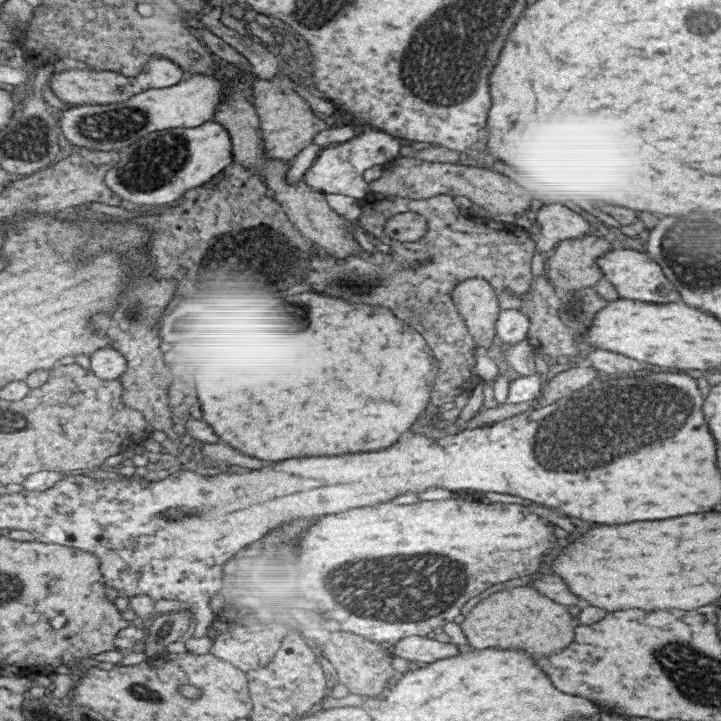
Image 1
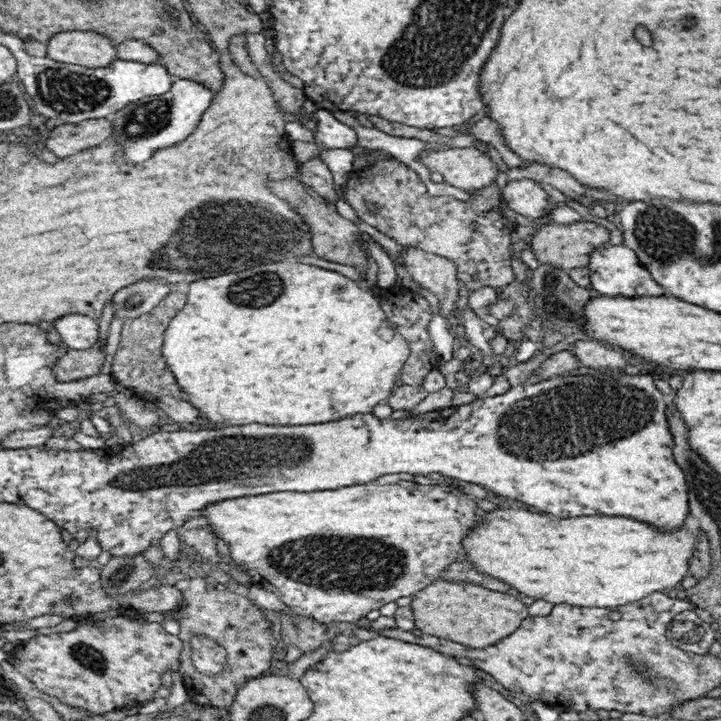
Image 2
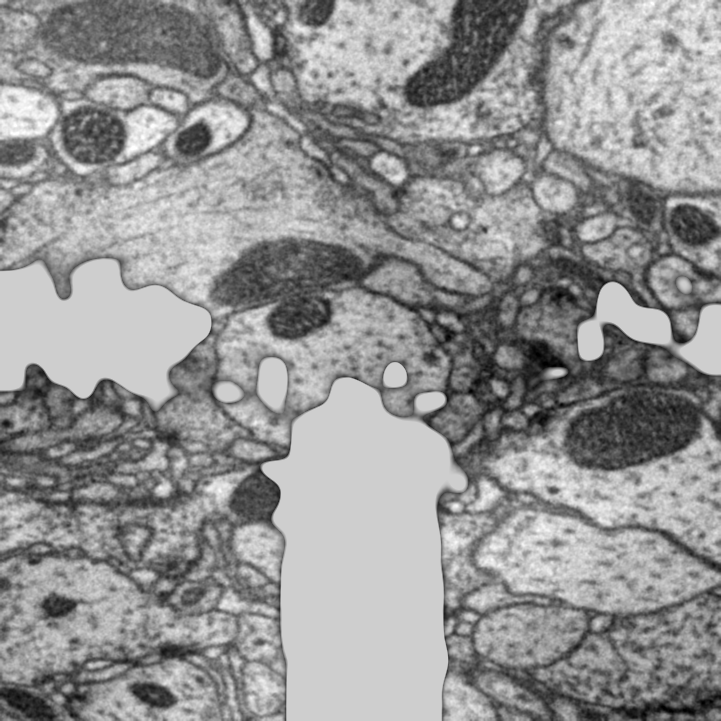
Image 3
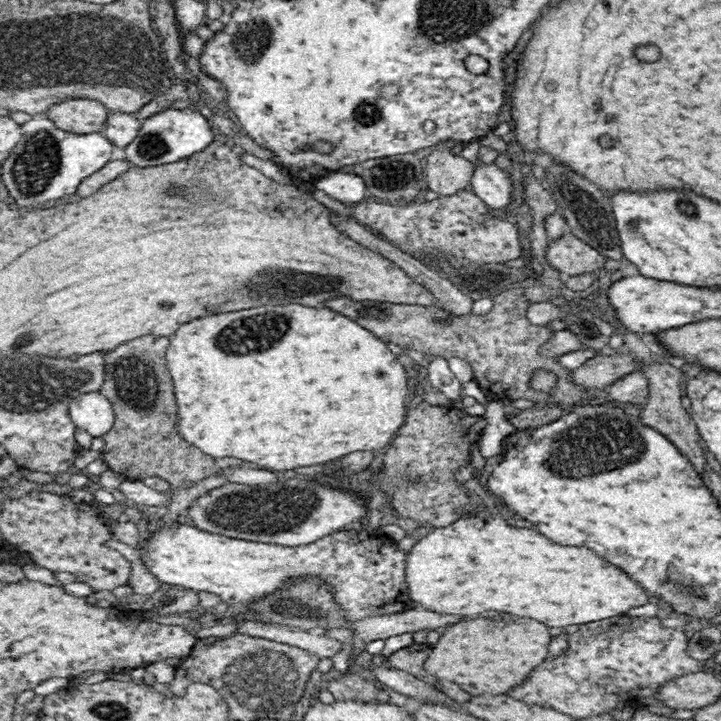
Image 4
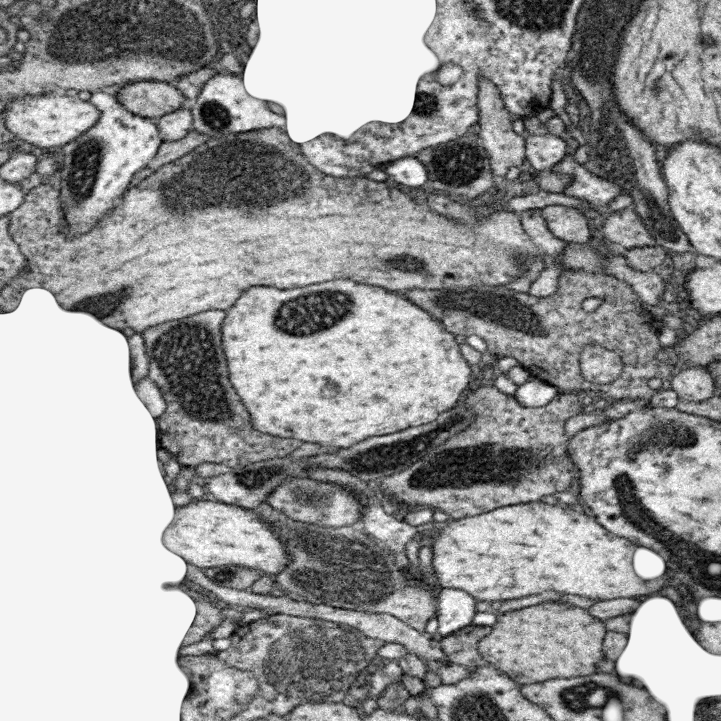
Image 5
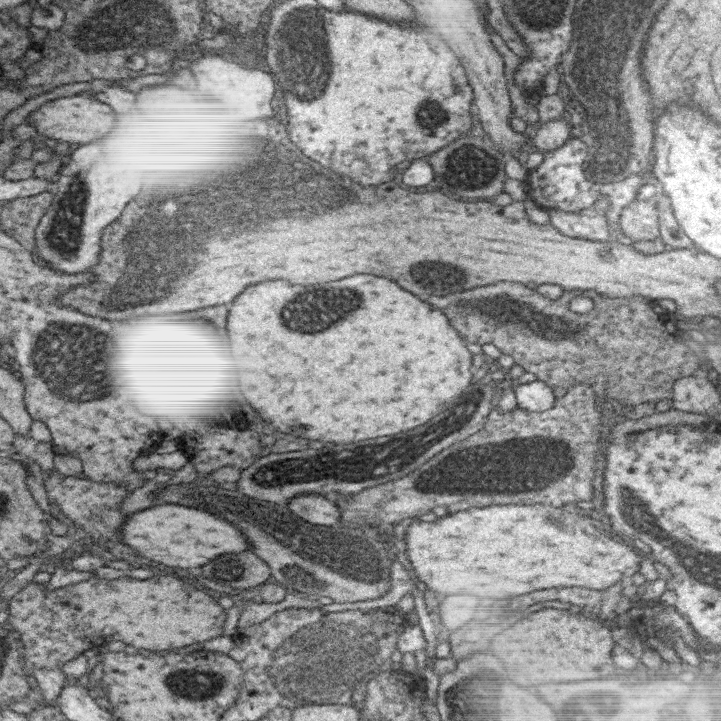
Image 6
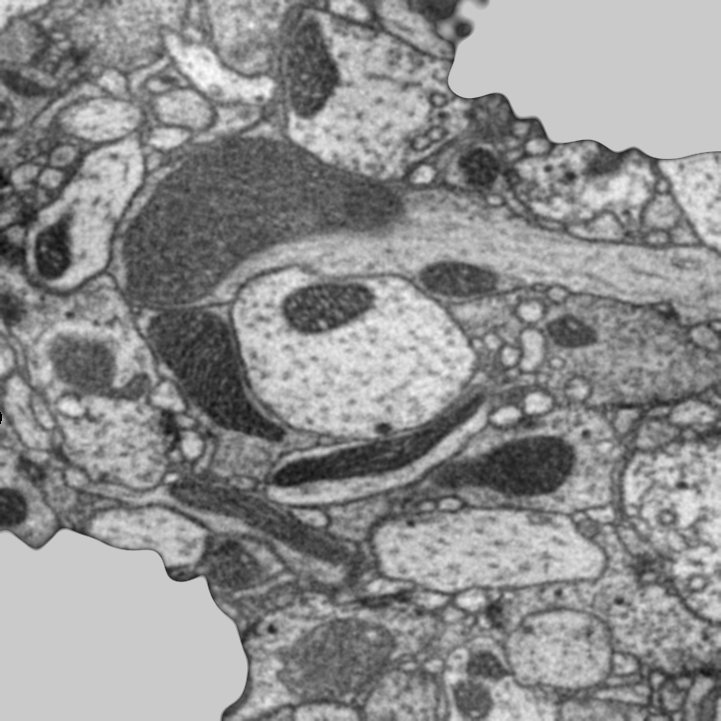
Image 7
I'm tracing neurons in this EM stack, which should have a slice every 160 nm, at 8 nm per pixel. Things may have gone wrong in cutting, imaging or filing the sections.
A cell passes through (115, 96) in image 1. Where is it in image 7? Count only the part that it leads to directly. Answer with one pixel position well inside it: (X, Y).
(184, 108)

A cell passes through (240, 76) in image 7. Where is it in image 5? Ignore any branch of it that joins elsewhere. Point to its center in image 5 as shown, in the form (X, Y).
(229, 105)

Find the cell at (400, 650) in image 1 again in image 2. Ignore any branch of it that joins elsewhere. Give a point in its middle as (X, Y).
(578, 659)

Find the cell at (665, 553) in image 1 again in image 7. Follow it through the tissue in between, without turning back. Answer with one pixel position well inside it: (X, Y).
(445, 552)

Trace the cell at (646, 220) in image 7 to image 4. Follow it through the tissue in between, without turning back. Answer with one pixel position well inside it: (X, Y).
(570, 256)

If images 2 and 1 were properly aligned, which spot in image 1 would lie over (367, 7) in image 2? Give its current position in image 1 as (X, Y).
(387, 29)

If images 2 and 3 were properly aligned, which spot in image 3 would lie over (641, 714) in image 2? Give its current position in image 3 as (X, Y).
(704, 718)

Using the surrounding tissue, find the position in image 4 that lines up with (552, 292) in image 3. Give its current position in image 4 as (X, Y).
(499, 308)

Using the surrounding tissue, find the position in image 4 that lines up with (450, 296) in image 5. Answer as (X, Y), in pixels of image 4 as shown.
(397, 313)

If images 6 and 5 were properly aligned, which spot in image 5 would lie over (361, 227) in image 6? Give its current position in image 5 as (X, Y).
(361, 227)

